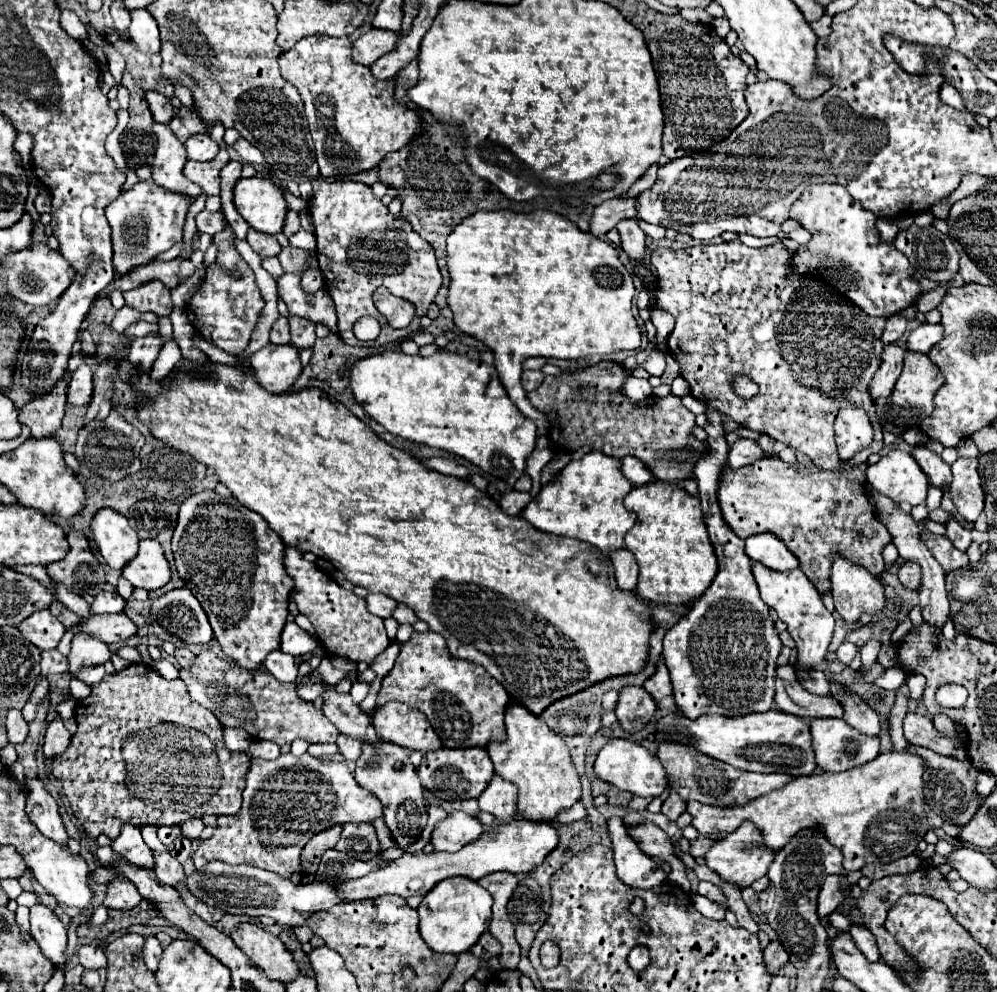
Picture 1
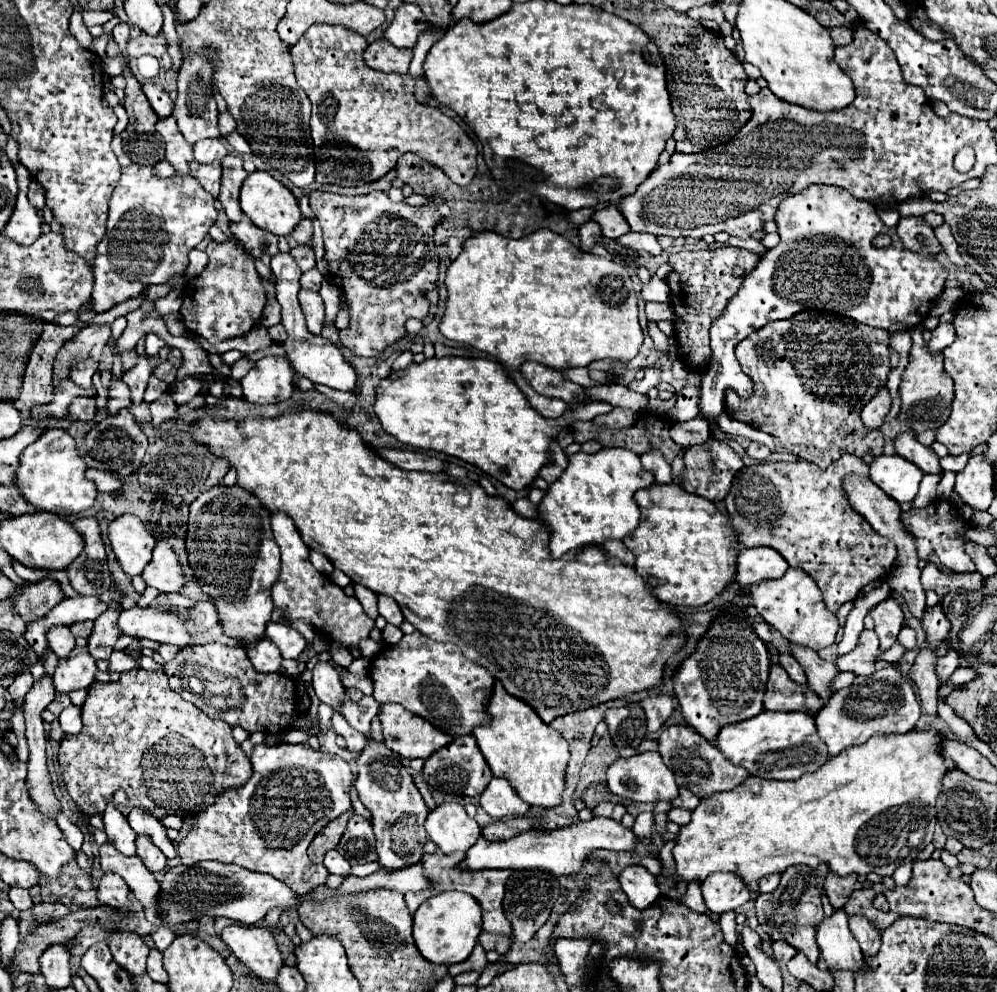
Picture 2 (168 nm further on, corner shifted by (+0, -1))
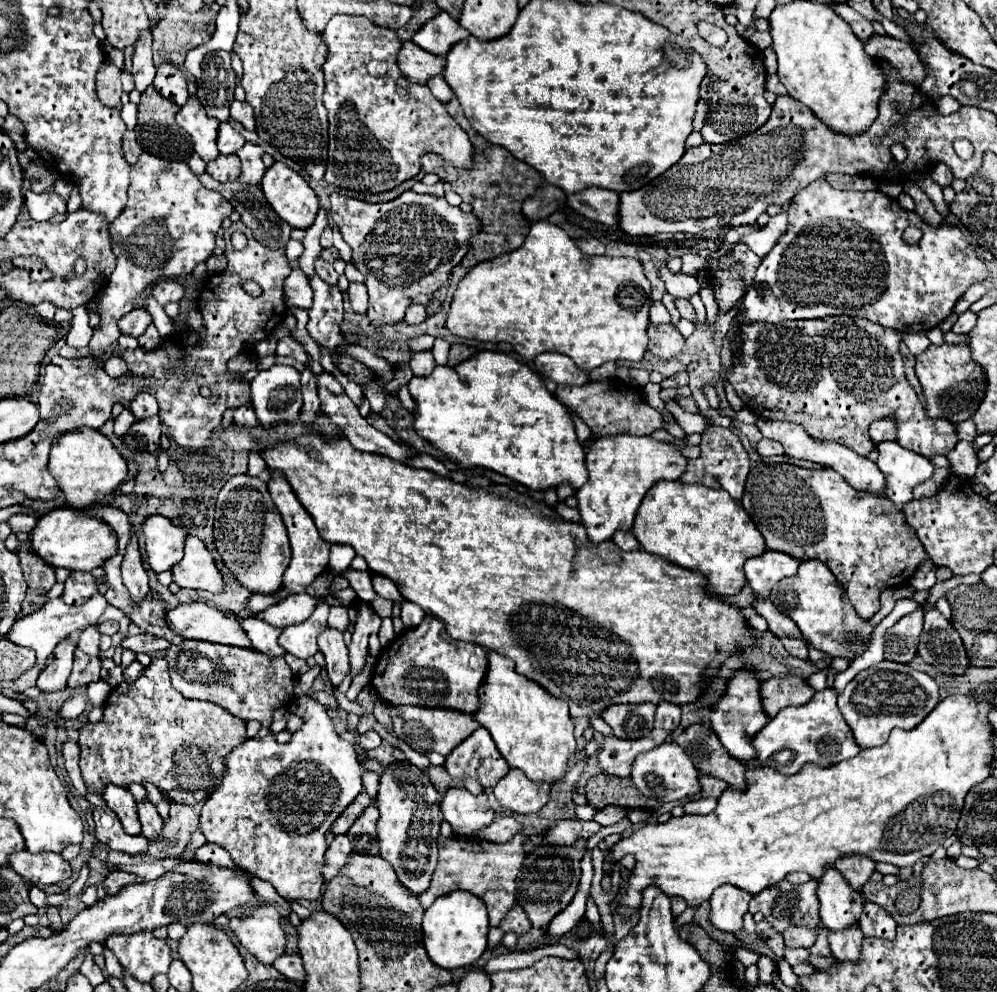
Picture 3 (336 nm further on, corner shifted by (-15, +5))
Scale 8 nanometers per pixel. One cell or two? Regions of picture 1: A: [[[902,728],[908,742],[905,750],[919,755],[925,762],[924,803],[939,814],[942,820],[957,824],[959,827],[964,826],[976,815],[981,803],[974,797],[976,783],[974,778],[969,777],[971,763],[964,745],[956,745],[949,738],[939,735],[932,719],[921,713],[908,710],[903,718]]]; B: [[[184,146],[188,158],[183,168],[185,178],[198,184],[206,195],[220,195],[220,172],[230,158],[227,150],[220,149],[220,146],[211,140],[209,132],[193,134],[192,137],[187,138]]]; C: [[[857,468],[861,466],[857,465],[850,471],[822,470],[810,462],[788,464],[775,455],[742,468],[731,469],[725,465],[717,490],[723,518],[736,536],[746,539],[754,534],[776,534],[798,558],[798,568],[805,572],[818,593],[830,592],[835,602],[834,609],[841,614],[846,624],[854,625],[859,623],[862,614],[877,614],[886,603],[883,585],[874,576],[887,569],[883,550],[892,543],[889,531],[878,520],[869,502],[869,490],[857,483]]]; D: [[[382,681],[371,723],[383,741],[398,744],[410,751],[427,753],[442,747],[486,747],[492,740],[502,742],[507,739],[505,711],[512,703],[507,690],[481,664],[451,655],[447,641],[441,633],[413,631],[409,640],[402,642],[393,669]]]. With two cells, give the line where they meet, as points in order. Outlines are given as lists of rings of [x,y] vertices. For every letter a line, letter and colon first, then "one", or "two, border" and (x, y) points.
A: two, border (908, 743), (910, 741), (914, 744), (923, 745), (938, 753), (968, 762)
B: two, border (219, 148), (211, 159), (204, 161), (188, 160)
C: two, border (874, 575), (863, 565), (855, 564), (836, 552), (832, 556), (830, 566), (829, 591)
D: two, border (377, 707), (388, 701), (397, 701), (416, 707), (424, 715), (442, 746)

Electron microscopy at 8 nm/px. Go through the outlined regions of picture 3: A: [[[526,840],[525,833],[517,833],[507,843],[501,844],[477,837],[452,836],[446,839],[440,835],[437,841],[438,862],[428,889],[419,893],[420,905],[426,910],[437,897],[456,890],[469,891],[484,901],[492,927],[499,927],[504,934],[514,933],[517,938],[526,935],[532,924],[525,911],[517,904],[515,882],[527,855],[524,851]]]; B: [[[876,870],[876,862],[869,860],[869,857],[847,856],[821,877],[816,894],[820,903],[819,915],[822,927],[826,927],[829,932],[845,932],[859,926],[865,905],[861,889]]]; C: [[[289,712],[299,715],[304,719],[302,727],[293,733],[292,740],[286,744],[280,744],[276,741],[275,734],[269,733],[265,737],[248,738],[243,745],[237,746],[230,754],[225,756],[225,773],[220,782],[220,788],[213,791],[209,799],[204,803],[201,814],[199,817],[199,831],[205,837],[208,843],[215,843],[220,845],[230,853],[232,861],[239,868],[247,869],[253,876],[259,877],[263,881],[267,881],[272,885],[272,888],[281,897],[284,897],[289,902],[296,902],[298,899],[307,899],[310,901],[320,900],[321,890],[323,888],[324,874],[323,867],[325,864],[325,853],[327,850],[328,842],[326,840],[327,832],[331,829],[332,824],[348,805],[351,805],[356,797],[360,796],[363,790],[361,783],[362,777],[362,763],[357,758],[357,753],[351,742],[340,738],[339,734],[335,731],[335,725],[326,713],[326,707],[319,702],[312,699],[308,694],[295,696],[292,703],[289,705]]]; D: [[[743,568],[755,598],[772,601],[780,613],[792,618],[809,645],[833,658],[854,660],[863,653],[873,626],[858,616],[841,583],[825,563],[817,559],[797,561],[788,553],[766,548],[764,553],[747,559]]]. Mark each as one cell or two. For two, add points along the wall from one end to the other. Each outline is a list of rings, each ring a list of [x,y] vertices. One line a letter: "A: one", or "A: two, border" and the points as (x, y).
A: two, border (516, 903), (499, 923), (499, 926)
B: two, border (835, 867), (851, 886), (860, 890)
C: one
D: two, border (801, 561), (797, 570), (791, 576), (782, 578), (771, 589), (769, 599)

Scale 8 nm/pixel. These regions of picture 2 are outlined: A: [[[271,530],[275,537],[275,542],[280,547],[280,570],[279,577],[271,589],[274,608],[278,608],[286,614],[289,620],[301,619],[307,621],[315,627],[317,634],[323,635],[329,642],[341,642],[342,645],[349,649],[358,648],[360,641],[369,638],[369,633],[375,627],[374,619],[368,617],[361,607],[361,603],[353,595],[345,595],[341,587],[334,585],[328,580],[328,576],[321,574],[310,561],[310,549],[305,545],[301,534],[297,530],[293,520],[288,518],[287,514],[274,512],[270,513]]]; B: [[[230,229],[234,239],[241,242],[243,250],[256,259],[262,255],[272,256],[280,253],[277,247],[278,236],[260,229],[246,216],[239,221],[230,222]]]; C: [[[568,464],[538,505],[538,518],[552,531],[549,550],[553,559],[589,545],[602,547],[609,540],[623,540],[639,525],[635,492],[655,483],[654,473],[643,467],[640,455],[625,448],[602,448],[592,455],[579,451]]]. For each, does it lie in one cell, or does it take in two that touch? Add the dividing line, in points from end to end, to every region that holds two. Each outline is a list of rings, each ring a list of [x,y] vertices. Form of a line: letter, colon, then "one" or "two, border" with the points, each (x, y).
A: one
B: one
C: one

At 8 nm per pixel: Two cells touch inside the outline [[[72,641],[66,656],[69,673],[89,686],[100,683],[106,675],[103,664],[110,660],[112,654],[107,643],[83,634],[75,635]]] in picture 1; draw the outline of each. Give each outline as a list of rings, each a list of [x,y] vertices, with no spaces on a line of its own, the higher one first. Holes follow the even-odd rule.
[[[83,634],[75,635],[72,641],[70,652],[66,657],[69,660],[69,673],[73,677],[86,666],[103,665],[110,660],[112,653],[107,643]]]
[[[99,664],[86,666],[86,668],[83,668],[81,671],[78,671],[76,677],[91,686],[92,684],[100,683],[103,678],[105,678],[105,675],[105,668],[103,667],[103,665]]]

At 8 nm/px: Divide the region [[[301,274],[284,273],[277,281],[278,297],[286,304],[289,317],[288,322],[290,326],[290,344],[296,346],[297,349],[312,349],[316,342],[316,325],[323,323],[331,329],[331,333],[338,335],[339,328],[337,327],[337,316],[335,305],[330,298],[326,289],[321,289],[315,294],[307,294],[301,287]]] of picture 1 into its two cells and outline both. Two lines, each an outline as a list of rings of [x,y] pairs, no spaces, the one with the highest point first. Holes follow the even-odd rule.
[[[284,273],[277,281],[278,297],[286,304],[289,314],[309,319],[316,325],[323,323],[338,335],[335,305],[326,289],[307,294],[301,287],[301,274]]]
[[[289,315],[290,344],[297,349],[312,349],[316,342],[316,323],[309,319]]]

